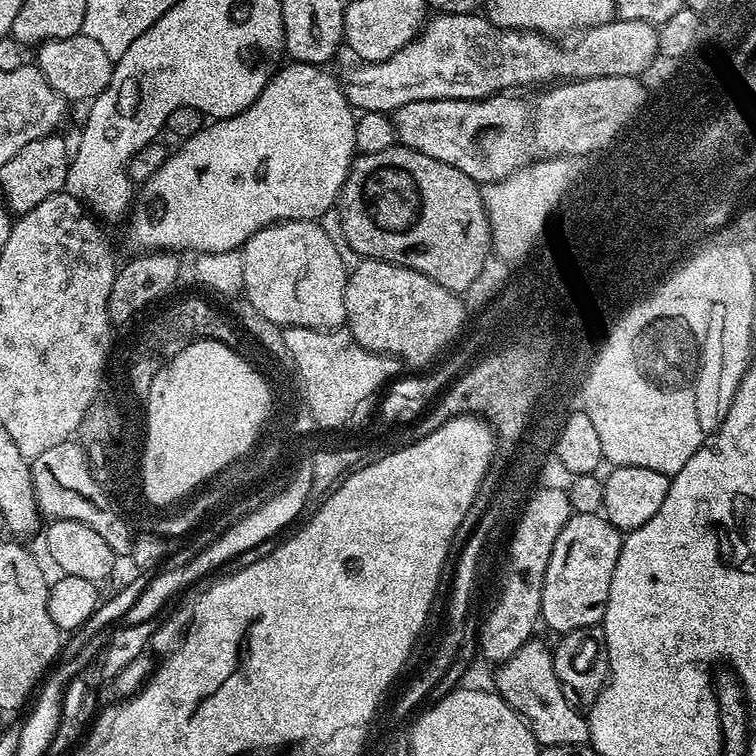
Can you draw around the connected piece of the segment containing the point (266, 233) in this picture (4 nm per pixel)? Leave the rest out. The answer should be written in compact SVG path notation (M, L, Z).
M282 220L269 228L258 230L244 245L244 291L254 310L270 322L285 328L322 328L336 330L347 321L346 282L349 269L345 268L334 242L330 242L324 227L315 220Z

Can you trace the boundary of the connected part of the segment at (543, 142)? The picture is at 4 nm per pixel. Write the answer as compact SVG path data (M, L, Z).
M599 76L598 78L590 78L589 80L573 80L571 82L560 82L549 92L540 92L537 96L532 96L529 100L519 100L516 94L497 94L489 96L487 100L427 100L426 102L406 102L406 106L402 106L397 112L391 113L392 125L396 131L396 139L403 147L413 148L422 154L426 154L430 158L438 158L438 162L446 162L450 166L454 166L458 170L462 170L462 174L466 174L470 179L475 180L481 186L503 182L507 176L517 172L523 168L525 164L531 164L538 160L546 160L549 158L576 158L579 152L590 154L596 145L603 145L612 137L614 130L620 128L628 116L632 116L632 112L636 108L640 108L641 101L648 99L650 92L646 87L643 79L635 76Z

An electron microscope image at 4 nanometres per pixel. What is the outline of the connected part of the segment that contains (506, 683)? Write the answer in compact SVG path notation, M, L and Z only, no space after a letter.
M533 638L525 642L508 660L499 665L496 672L495 691L519 714L530 726L537 744L550 746L584 746L588 744L588 721L582 715L581 709L575 708L568 700L568 694L558 682L558 674L554 674L552 648L547 643L539 644L539 639Z

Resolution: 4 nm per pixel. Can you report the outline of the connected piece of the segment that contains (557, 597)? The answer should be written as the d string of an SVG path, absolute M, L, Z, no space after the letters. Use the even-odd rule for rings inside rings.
M574 514L562 526L562 534L558 534L554 550L550 550L550 562L542 582L540 620L545 629L563 634L603 621L621 539L620 529L600 514Z

